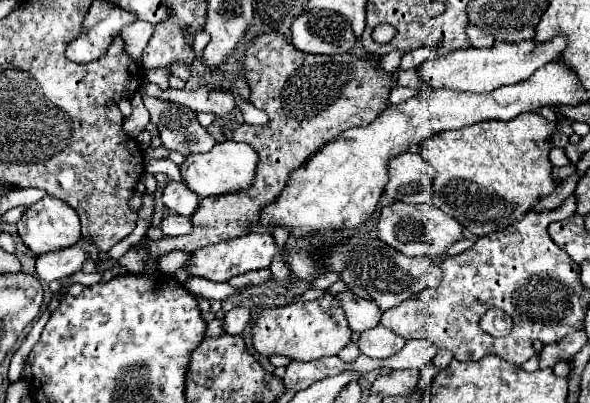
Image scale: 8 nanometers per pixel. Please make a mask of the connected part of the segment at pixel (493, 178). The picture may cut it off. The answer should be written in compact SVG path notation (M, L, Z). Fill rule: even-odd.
M520 113L512 121L482 121L456 131L442 131L424 141L420 147L420 155L436 169L436 177L432 179L432 203L444 213L456 217L470 235L484 237L492 231L506 229L508 225L520 221L536 203L540 195L552 193L558 183L550 179L552 163L548 159L550 141L546 141L552 133L556 133L556 125L546 121L538 113Z

